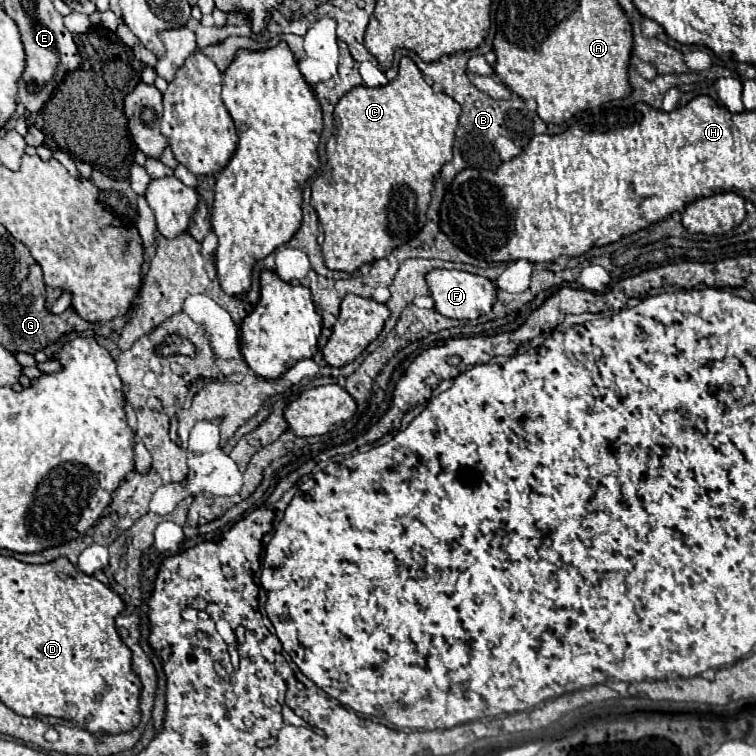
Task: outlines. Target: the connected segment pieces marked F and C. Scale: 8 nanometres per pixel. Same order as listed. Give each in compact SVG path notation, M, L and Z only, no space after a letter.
M434 270L426 274L426 282L430 288L430 294L436 302L436 310L446 318L456 320L476 320L492 310L492 304L496 302L496 286L492 280L470 274L464 270Z
M402 58L400 60L400 70L396 80L388 82L382 88L366 88L366 86L356 86L352 88L338 104L334 110L334 136L328 140L326 144L326 152L328 152L328 162L324 172L312 182L312 208L318 214L318 220L322 224L324 230L324 244L322 244L322 256L324 256L324 264L330 270L342 270L342 272L354 272L364 264L372 264L380 258L386 258L394 248L410 242L426 224L426 208L430 204L430 196L434 190L434 180L440 176L440 168L452 160L452 144L454 144L454 132L458 126L458 118L460 118L460 104L446 96L444 92L434 92L426 82L422 72L416 68L416 64L410 58Z

